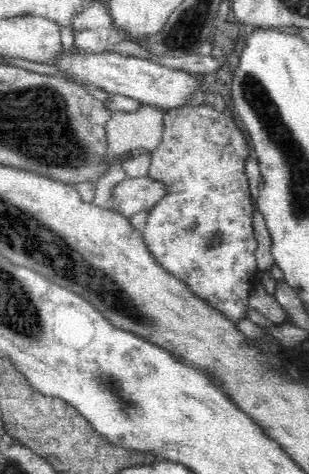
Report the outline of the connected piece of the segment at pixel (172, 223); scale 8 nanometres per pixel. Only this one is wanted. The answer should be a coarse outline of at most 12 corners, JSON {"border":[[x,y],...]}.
{"border":[[165,112],[145,244],[232,321],[257,241],[236,114]]}

